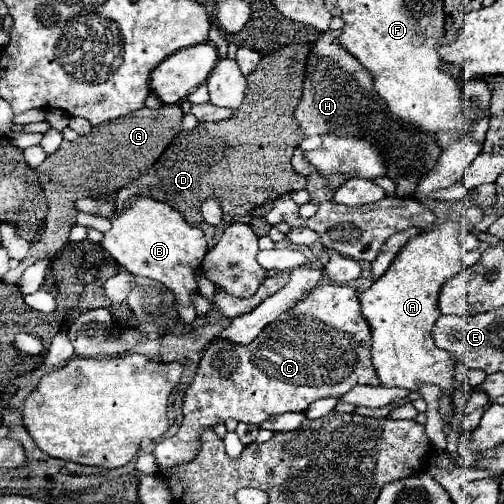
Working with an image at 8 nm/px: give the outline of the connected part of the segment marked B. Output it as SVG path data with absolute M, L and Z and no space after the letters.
M134 197L130 207L120 215L114 211L112 229L104 235L102 247L130 273L150 277L160 281L176 297L178 319L190 325L196 319L196 309L192 303L192 293L198 291L196 269L202 267L202 259L208 251L206 237L202 229L188 225L184 217L166 203L158 203L146 197Z

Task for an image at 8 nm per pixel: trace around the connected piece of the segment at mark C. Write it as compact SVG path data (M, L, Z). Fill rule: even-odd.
M324 283L312 289L310 295L298 301L292 311L284 313L284 317L278 317L276 321L272 321L272 325L266 325L252 341L252 345L236 345L230 341L210 343L204 349L194 381L184 395L184 421L178 433L170 439L162 439L154 449L158 469L168 471L176 465L192 461L196 451L200 449L202 431L214 429L226 419L260 425L272 415L288 411L304 413L312 401L324 397L342 397L356 385L378 385L380 379L376 377L376 369L372 369L370 341L372 335L368 329L368 321L364 321L360 313L356 291L348 285Z

